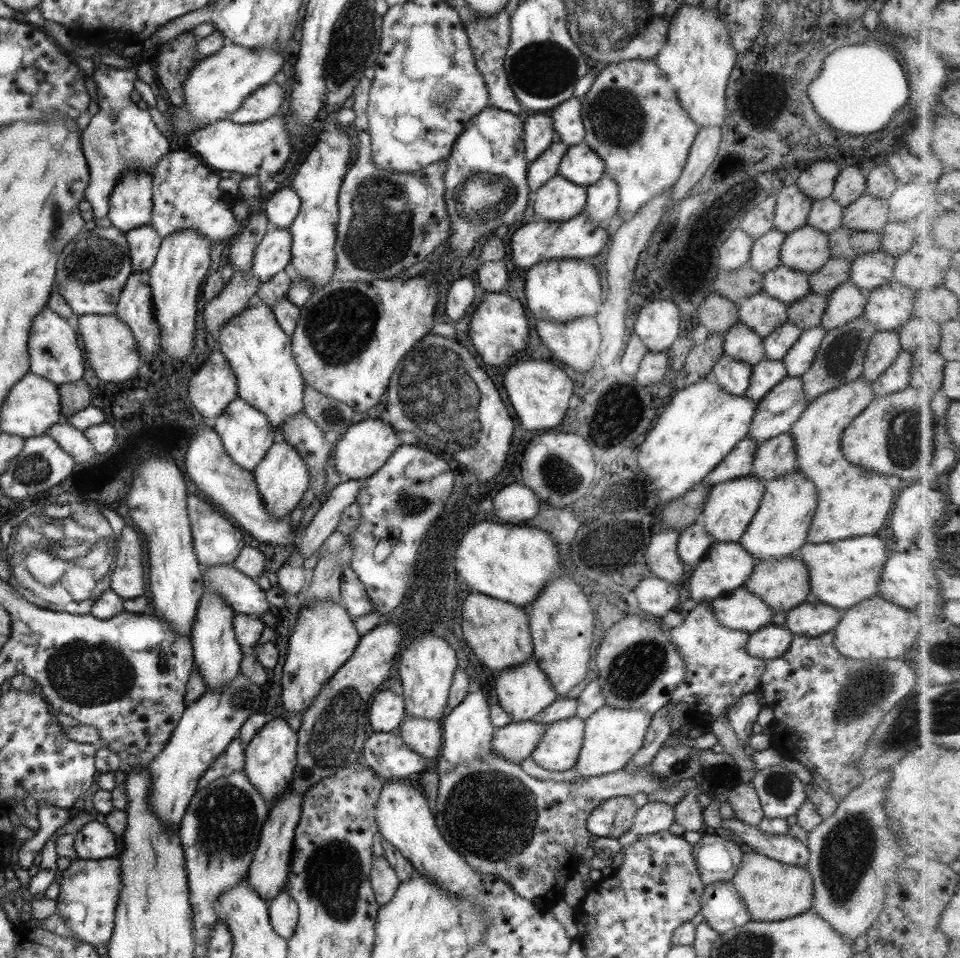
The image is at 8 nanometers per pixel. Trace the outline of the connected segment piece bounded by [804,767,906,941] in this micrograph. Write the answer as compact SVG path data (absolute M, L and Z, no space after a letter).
M886 767L863 779L839 801L831 816L806 834L808 860L804 870L812 879L809 910L847 941L865 935L876 920L882 911L884 886L896 877L896 869L906 856L899 848L898 835L893 836L895 830L887 826L883 808L889 776L890 769Z

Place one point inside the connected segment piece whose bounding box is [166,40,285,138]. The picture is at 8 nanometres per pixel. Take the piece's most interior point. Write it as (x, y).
(215, 87)

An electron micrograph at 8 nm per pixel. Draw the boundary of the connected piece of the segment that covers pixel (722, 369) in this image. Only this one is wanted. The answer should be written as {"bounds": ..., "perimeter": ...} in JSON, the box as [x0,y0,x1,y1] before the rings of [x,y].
{"bounds":[710,354,751,396],"perimeter":[[[721,354],[710,370],[710,378],[717,382],[717,386],[730,396],[744,396],[749,387],[751,366],[739,360]]]}

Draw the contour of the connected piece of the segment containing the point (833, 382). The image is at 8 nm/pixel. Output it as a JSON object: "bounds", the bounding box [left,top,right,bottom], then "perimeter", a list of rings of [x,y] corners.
{"bounds":[800,314,876,404],"perimeter":[[[863,314],[849,322],[843,322],[841,326],[837,326],[833,330],[826,331],[819,348],[816,350],[813,362],[809,365],[807,372],[800,376],[807,404],[814,402],[815,398],[821,394],[835,390],[845,382],[853,382],[855,378],[861,376],[865,351],[874,332],[876,332],[875,326],[871,326],[871,322]]]}

